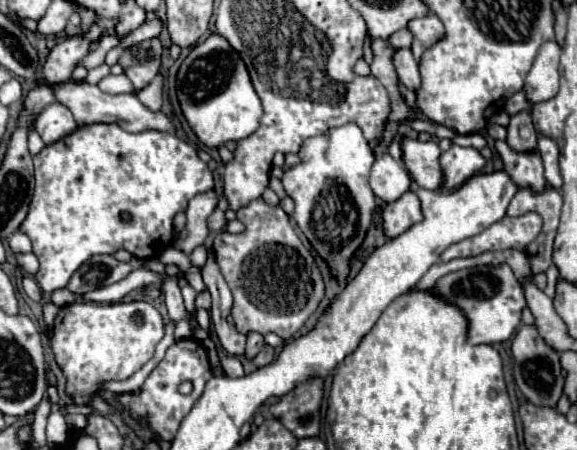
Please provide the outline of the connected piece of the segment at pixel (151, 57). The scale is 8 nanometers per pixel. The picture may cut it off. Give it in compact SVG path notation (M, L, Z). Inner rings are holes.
M149 39L149 41L141 41L139 45L133 45L131 51L127 49L121 57L121 65L125 69L125 75L133 81L135 89L143 89L159 71L161 65L161 41Z

